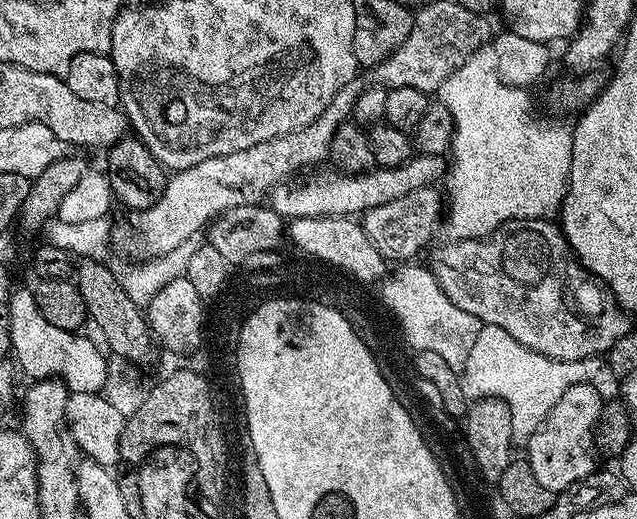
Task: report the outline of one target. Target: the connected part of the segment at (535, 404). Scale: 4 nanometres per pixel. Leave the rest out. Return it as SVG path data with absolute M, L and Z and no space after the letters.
M487 324L479 332L461 373L462 390L466 398L472 401L478 401L480 398L499 398L503 401L509 408L509 416L513 424L513 439L526 440L539 429L540 424L549 416L549 412L553 412L553 404L557 404L557 400L561 400L561 396L565 396L566 390L573 388L573 384L595 382L598 379L599 364L601 366L599 358L557 360L538 354L517 344L517 340L513 340L513 336L509 336L509 332L505 332L503 328Z

